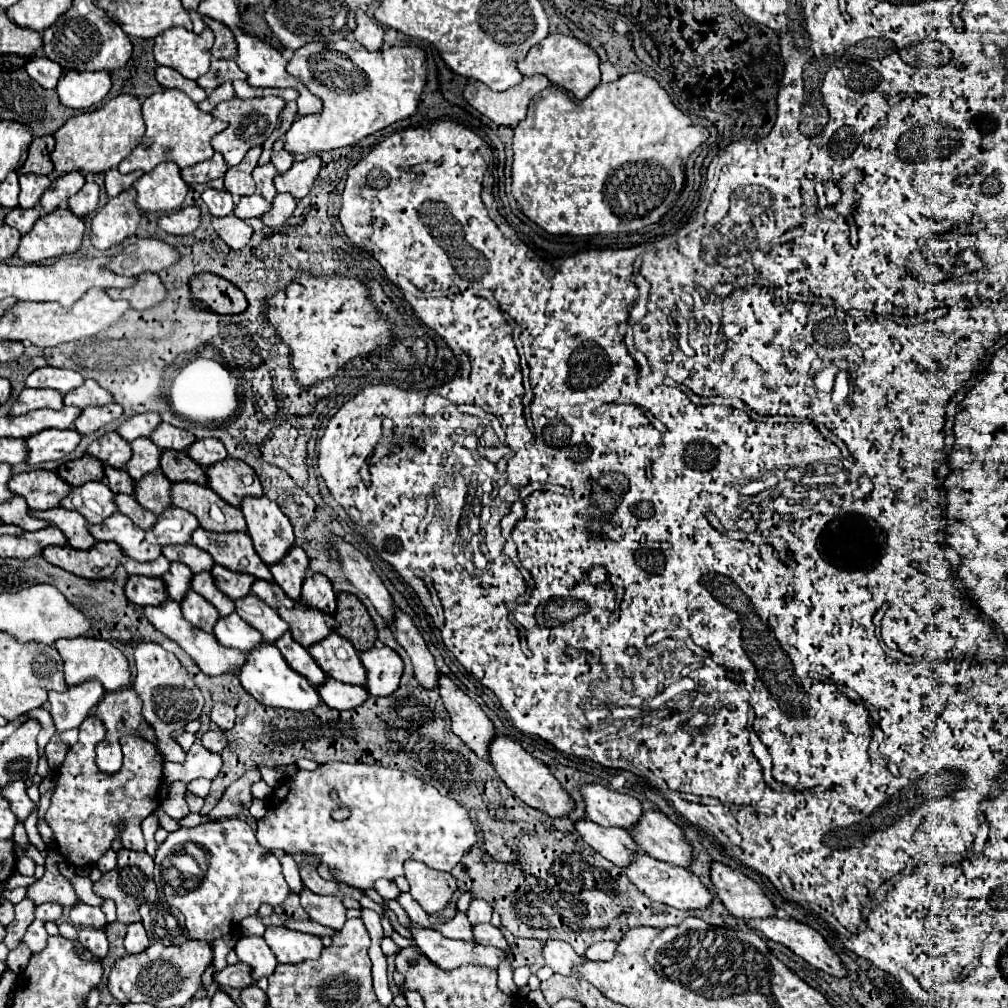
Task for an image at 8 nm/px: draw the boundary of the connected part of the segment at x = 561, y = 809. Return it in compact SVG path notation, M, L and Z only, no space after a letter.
M493 736L491 742L493 744L489 744L489 762L515 796L519 796L525 804L543 810L549 816L569 814L569 810L573 808L573 800L567 796L563 786L557 782L557 778L549 772L545 764L535 760L527 750L523 750L519 742L511 740L509 736Z

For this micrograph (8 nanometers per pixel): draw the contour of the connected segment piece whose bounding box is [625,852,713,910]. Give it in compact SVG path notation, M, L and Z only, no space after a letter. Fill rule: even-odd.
M637 852L631 860L631 864L625 868L625 874L629 880L651 900L679 908L679 910L699 910L705 908L711 902L711 892L699 882L695 874L691 874L687 868L665 864L661 860L655 860L643 852Z

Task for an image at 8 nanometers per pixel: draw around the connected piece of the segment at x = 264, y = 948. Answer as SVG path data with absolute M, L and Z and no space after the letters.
M259 936L241 938L235 946L235 952L239 956L239 962L245 962L247 966L251 966L251 976L255 982L261 978L269 978L277 966L277 960L271 948Z

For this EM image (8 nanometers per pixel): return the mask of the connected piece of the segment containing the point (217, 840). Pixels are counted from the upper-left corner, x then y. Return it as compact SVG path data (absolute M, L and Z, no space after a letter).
M241 818L201 822L195 828L181 826L179 830L171 832L167 840L157 848L155 868L157 868L155 884L159 900L165 900L169 906L177 908L185 916L191 940L205 940L209 944L223 938L225 934L231 934L233 928L241 924L243 918L257 916L261 904L269 904L275 908L291 894L283 878L279 860L273 856L271 850L261 848L253 828Z

